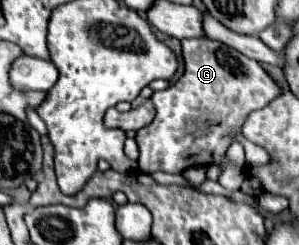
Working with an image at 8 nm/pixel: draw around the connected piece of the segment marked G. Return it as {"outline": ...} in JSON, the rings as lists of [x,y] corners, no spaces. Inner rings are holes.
{"outline":[[[187,38],[181,42],[181,48],[185,62],[183,76],[171,88],[153,92],[151,102],[155,106],[155,118],[135,134],[141,152],[137,164],[143,172],[163,170],[181,174],[187,166],[221,164],[231,144],[231,134],[241,130],[243,118],[279,96],[279,86],[257,60],[221,42]]]}

